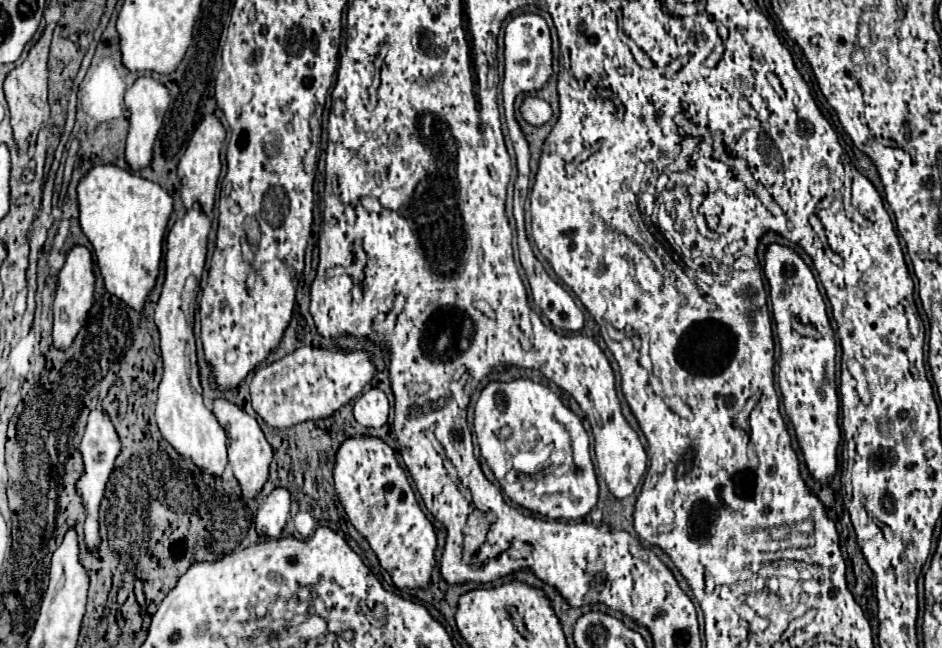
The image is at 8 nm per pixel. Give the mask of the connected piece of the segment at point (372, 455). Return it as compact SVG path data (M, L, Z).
M380 438L346 440L336 454L334 484L350 522L368 540L394 584L398 588L426 588L436 564L436 534L410 488L406 472L396 462L394 450Z

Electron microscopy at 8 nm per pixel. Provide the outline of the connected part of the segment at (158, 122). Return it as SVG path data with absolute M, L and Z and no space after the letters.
M140 76L126 92L126 108L130 110L130 130L126 140L126 162L132 170L140 170L152 162L152 146L162 126L164 112L170 102L168 88L152 76Z

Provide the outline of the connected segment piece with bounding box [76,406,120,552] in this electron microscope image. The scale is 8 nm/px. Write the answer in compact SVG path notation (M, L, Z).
M98 406L90 412L88 416L88 424L86 424L86 432L84 432L84 438L80 442L80 454L82 454L82 476L80 480L76 482L76 492L80 494L82 498L82 506L86 510L86 520L84 520L84 542L86 542L86 548L88 552L96 552L100 548L100 532L98 532L98 508L100 508L100 502L104 498L104 492L106 492L106 484L110 480L110 474L114 470L114 460L116 456L120 454L120 438L110 422L110 416L108 412Z

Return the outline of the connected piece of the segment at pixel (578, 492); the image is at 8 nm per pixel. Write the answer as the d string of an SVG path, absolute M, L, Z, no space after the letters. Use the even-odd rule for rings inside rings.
M518 378L514 382L490 382L478 402L476 402L476 412L474 412L474 432L478 438L480 454L488 462L490 470L498 478L504 494L518 506L536 512L540 516L552 518L552 520L580 520L584 518L598 502L598 480L594 472L594 464L590 460L590 438L580 422L580 418L562 404L562 400L550 392L546 386L536 384L532 380ZM553 444L549 462L560 464L548 464L543 470L531 475L521 474L518 482L508 482L504 480L506 474L513 469L513 458L520 450L542 450L544 446Z

